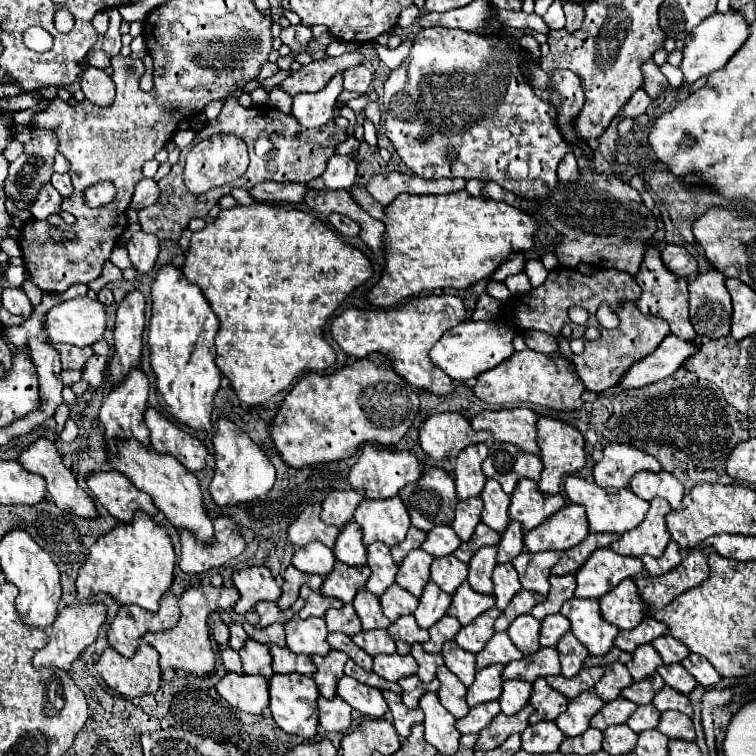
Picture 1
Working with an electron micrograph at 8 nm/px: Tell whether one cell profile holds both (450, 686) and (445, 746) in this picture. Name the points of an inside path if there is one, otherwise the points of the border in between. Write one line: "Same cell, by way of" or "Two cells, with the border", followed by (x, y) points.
Two cells, with the border (437, 693), (437, 696), (439, 696), (441, 704), (443, 704), (443, 706), (456, 719)

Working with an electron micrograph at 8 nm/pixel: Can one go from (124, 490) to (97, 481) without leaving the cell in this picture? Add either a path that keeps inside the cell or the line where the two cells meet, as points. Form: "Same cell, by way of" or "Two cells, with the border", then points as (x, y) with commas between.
Same cell, by way of (113, 482)

